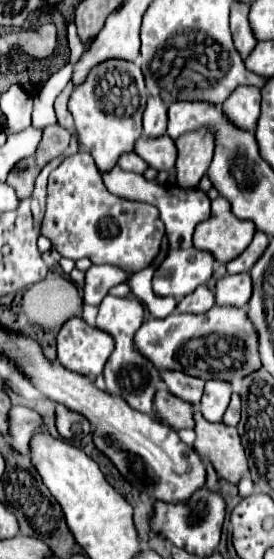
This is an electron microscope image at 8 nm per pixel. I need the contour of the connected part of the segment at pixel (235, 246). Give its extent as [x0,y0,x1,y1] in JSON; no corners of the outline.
[193,197,255,263]

